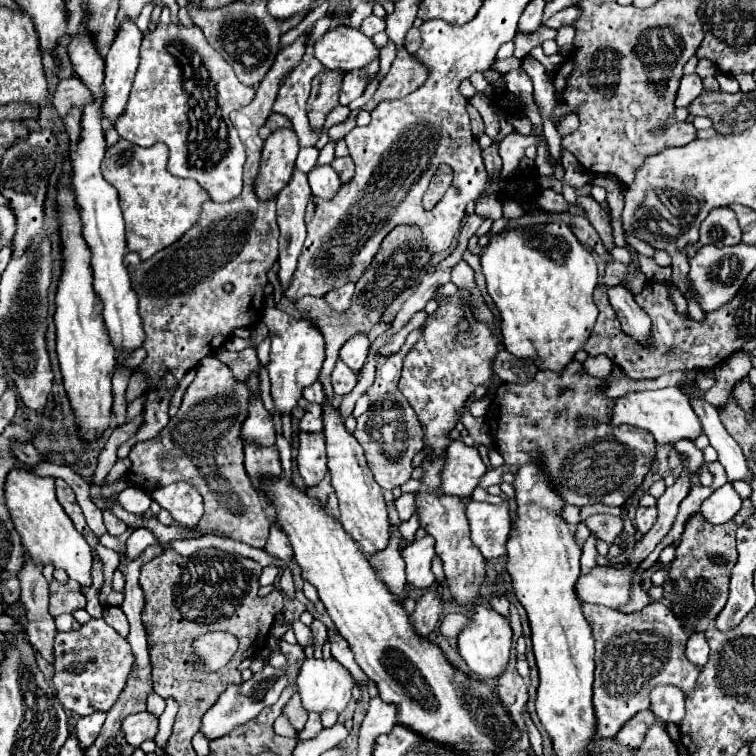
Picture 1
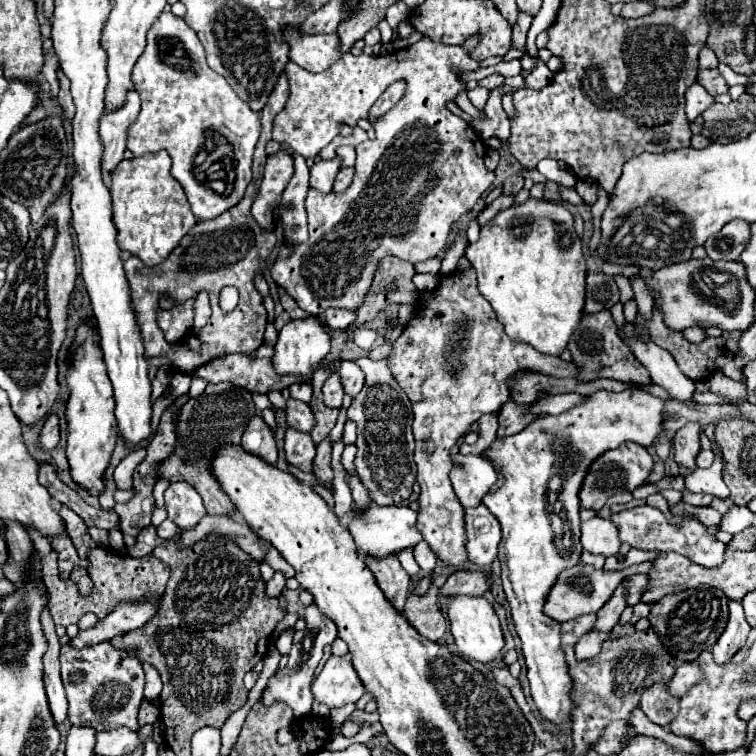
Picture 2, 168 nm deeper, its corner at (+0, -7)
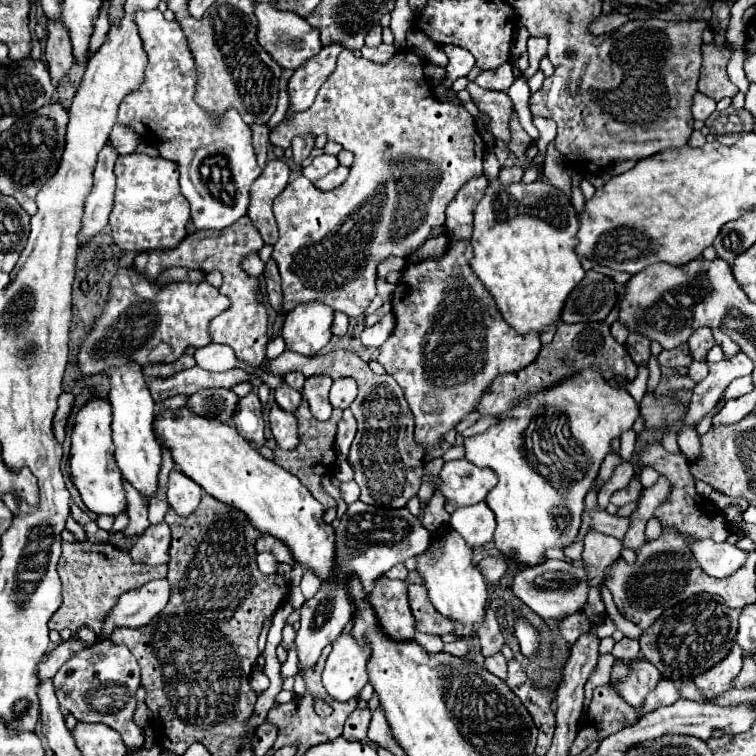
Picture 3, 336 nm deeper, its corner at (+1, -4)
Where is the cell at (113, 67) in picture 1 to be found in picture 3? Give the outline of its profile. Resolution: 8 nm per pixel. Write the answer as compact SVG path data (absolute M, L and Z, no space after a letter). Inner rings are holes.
M111 141L99 153L97 167L93 173L93 189L85 199L85 213L81 225L81 245L91 241L109 221L111 205L113 205L113 191L115 191L115 173L113 165L117 161L117 153L111 149Z

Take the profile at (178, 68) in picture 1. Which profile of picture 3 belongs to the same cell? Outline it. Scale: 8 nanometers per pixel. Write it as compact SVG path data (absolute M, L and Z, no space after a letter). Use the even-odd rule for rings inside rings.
M155 9L137 13L135 23L139 27L139 35L143 37L143 47L149 55L149 65L145 69L145 81L141 89L127 95L119 105L117 123L135 129L135 133L139 133L141 139L157 147L161 157L175 161L179 165L181 193L191 205L191 219L197 229L225 229L233 225L239 217L243 217L243 213L247 213L251 185L261 175L257 155L253 149L251 127L239 117L237 109L225 109L223 115L215 119L211 113L207 113L207 109L195 103L195 57L191 57L187 37L177 21L167 21L163 13Z

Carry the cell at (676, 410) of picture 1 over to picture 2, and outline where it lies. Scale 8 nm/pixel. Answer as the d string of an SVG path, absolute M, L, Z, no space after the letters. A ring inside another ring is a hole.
M598 390L584 398L582 404L570 408L560 416L540 416L532 420L522 432L506 438L496 438L482 456L492 462L492 466L500 468L504 476L504 484L496 490L490 490L484 496L486 508L498 518L502 526L502 540L498 546L498 558L502 564L502 586L506 600L512 610L512 620L516 634L522 642L522 654L528 670L530 690L534 704L540 714L554 722L564 724L568 720L568 712L572 712L572 678L568 676L568 666L564 666L564 652L560 648L560 624L548 616L544 616L544 596L548 588L556 582L556 576L564 568L572 568L580 562L582 544L580 544L580 486L592 466L592 462L602 456L606 450L618 448L624 442L634 442L640 446L652 446L656 436L662 432L664 424L664 400L652 396L644 390L624 390L620 394Z

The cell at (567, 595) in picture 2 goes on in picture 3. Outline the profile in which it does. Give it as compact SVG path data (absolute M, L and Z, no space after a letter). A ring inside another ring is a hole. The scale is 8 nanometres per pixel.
M547 559L545 563L535 565L535 569L527 567L521 573L517 573L513 577L511 589L527 607L531 607L545 621L549 621L549 619L559 621L563 617L569 617L571 613L583 611L583 607L587 605L587 595L591 591L591 583L587 581L587 571L583 567L575 567L569 561Z

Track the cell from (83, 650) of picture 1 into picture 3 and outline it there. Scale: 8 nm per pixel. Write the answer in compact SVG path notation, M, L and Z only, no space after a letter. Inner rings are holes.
M101 641L93 649L83 649L75 653L53 677L59 705L69 711L77 721L85 723L105 723L119 731L123 743L129 749L139 749L143 745L143 729L135 725L133 713L137 707L137 689L141 687L137 659L125 645L113 645L111 641Z

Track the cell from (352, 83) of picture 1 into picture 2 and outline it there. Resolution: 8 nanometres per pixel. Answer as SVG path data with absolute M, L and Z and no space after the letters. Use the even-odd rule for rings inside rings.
M474 36L468 38L462 46L446 46L422 38L420 42L386 56L352 56L348 52L320 74L304 72L304 68L298 68L290 62L286 64L284 74L290 84L290 98L286 108L274 120L272 140L288 144L302 156L319 154L334 136L340 134L342 124L356 126L360 118L368 118L368 110L392 82L406 82L406 92L398 104L388 114L374 120L372 126L376 130L376 138L356 146L356 174L348 190L342 194L322 194L310 188L304 200L308 214L308 240L292 248L288 248L286 242L278 246L270 276L278 286L286 288L286 292L304 312L318 316L328 308L358 310L370 290L376 266L386 254L402 258L410 264L424 262L432 256L442 256L452 224L464 212L470 212L478 198L492 186L494 172L486 170L482 139L476 136L470 124L446 108L446 102L454 100L456 94L466 88L454 70L478 68L478 60L470 58L470 50L474 46Z

